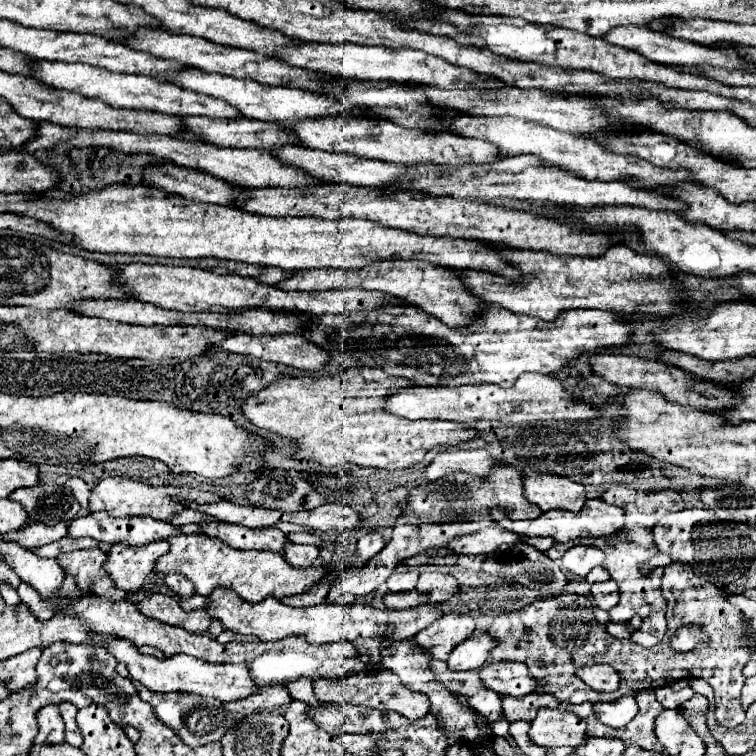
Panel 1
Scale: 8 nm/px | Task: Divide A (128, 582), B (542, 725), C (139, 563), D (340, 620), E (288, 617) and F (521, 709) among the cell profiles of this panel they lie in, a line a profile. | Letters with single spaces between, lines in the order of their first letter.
A C
B
D E
F

